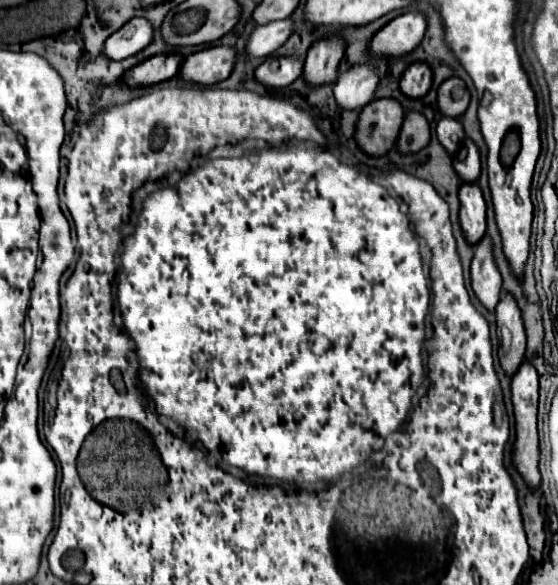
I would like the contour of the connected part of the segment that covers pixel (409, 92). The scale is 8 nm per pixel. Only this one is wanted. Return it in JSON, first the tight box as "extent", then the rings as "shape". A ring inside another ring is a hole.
{"extent":[400,63,432,99],"shape":[[[424,63],[408,67],[408,71],[400,79],[400,91],[412,99],[424,97],[430,85],[432,85],[432,71]]]}

